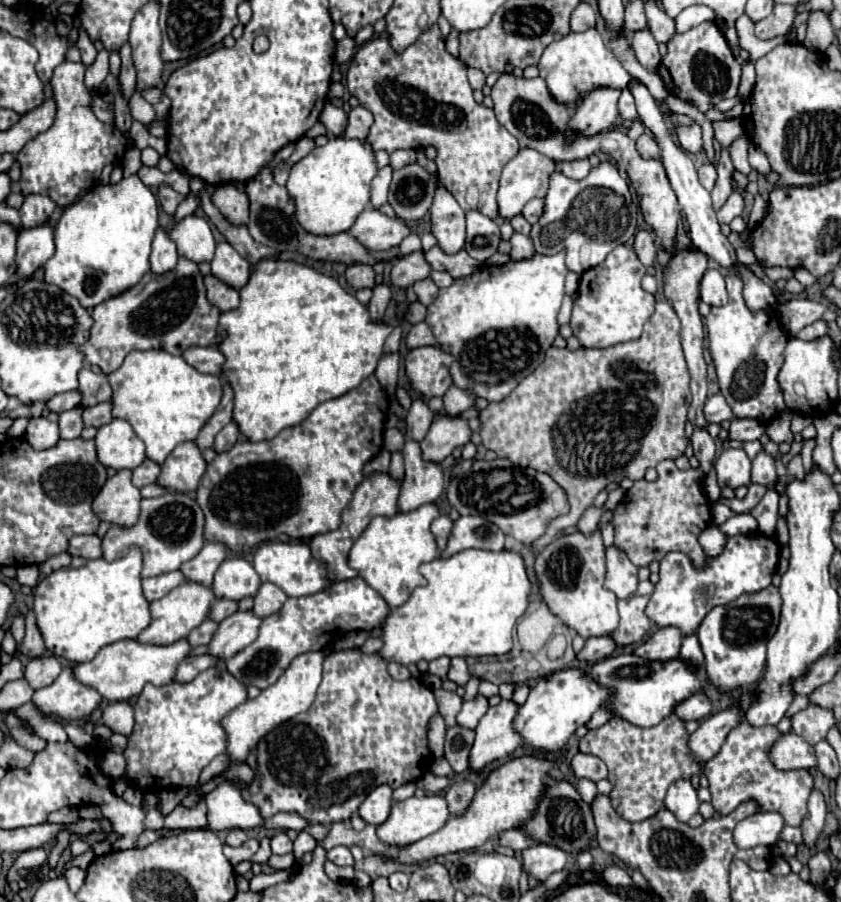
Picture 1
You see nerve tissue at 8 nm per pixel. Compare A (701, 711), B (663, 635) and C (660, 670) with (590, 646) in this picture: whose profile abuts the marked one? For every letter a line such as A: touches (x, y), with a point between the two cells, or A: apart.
A: apart
B: apart
C: touches (601, 659)

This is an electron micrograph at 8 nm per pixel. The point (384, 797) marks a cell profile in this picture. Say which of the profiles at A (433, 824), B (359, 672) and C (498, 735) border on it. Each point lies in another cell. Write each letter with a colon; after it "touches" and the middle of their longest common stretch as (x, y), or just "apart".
A: touches (387, 817)
B: touches (370, 791)
C: apart

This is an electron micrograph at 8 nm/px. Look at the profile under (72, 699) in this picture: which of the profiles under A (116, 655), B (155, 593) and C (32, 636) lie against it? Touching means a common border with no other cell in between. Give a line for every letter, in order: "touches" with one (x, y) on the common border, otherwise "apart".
A: touches (84, 684)
B: apart
C: apart

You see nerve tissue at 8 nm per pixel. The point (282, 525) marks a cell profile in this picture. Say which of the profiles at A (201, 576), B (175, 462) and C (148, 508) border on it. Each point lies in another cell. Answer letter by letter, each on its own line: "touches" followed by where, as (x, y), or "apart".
A: touches (222, 545)
B: touches (200, 478)
C: touches (203, 517)

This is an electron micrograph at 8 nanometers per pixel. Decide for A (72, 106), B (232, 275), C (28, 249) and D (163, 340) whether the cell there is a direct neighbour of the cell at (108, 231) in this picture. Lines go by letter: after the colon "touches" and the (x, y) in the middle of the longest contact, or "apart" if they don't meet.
A: touches (82, 196)
B: apart
C: touches (54, 246)
D: touches (121, 293)

